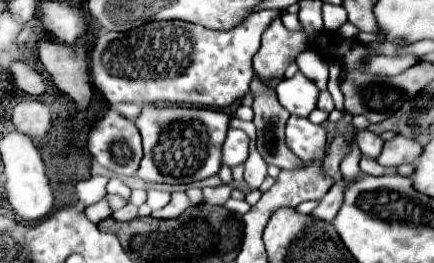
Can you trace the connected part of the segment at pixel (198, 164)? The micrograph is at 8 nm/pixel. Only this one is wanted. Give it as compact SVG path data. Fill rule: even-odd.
M144 105L142 113L134 119L140 129L144 159L138 169L138 177L148 183L194 183L218 173L222 161L222 143L226 139L230 115L206 107L184 105Z

